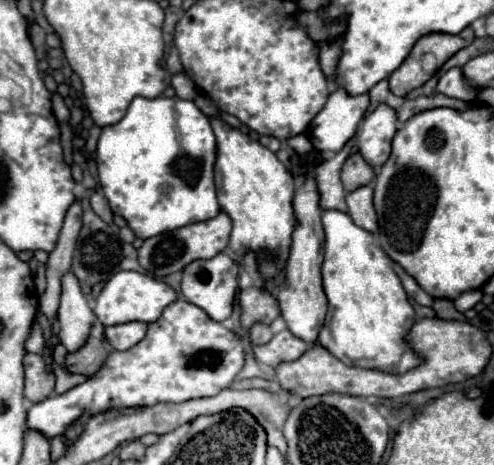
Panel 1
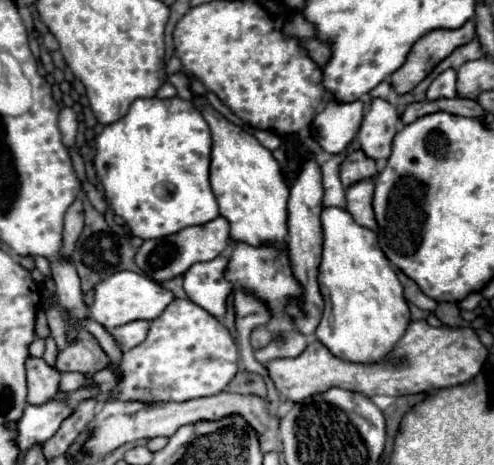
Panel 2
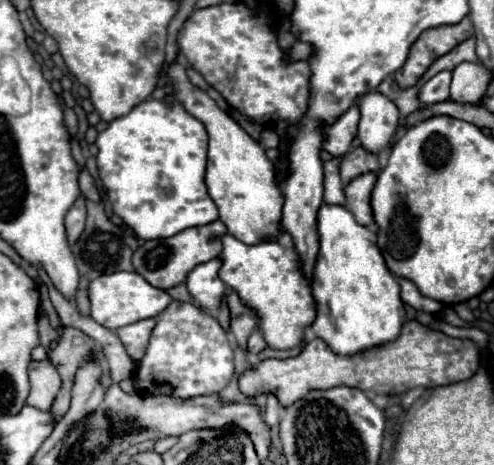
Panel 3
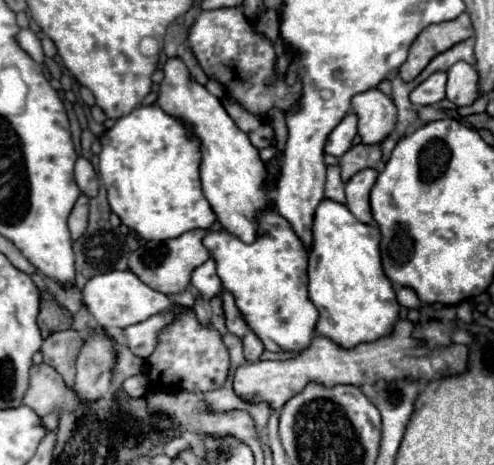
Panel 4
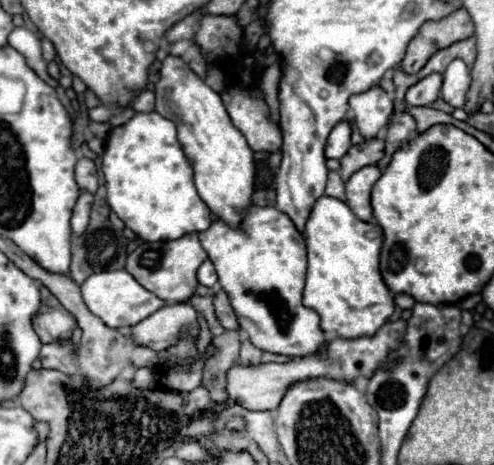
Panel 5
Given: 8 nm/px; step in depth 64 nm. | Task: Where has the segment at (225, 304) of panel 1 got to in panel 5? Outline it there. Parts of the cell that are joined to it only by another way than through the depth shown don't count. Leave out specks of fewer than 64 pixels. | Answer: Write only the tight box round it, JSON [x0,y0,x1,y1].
[196,260,218,288]

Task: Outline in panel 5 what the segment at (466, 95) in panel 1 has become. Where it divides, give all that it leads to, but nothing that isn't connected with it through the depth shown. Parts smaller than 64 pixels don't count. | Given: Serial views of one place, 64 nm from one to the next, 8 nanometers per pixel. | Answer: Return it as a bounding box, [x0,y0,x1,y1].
[406,74,442,106]

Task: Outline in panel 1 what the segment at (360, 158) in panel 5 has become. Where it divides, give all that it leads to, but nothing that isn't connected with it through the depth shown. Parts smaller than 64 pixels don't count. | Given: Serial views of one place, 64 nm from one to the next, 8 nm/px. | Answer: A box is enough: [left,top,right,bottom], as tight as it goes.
[342,154,374,192]

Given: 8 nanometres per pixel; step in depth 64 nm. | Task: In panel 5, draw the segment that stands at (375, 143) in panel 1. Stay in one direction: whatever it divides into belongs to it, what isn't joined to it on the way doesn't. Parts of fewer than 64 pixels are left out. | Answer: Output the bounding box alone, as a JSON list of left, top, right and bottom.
[350,86,394,140]

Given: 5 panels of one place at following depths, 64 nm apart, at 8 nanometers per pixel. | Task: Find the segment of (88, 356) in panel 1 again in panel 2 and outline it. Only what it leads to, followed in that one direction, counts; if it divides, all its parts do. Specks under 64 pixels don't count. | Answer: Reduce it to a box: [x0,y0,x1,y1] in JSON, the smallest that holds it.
[56,330,110,374]

